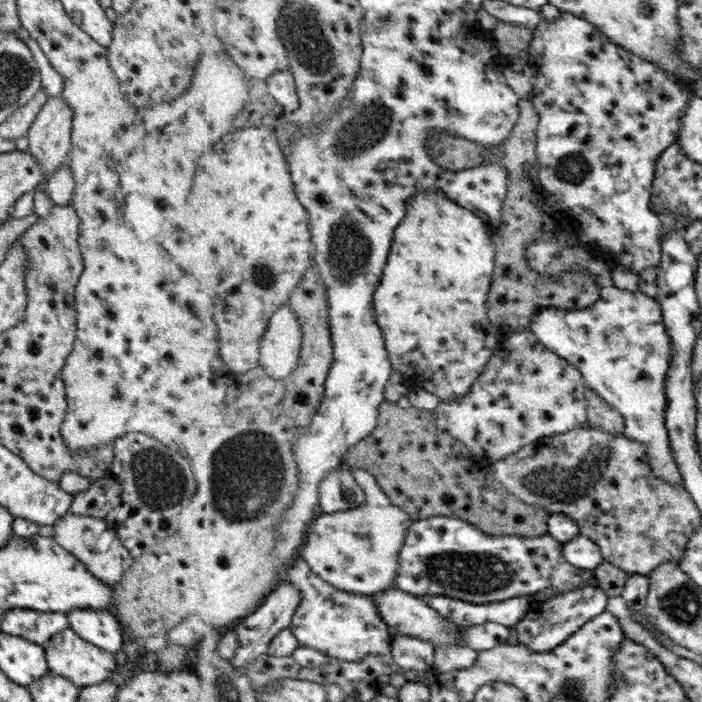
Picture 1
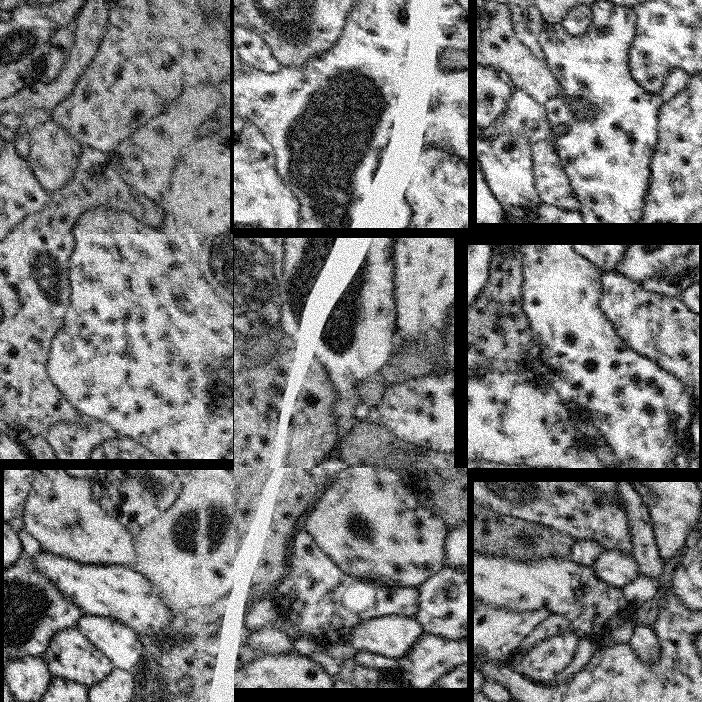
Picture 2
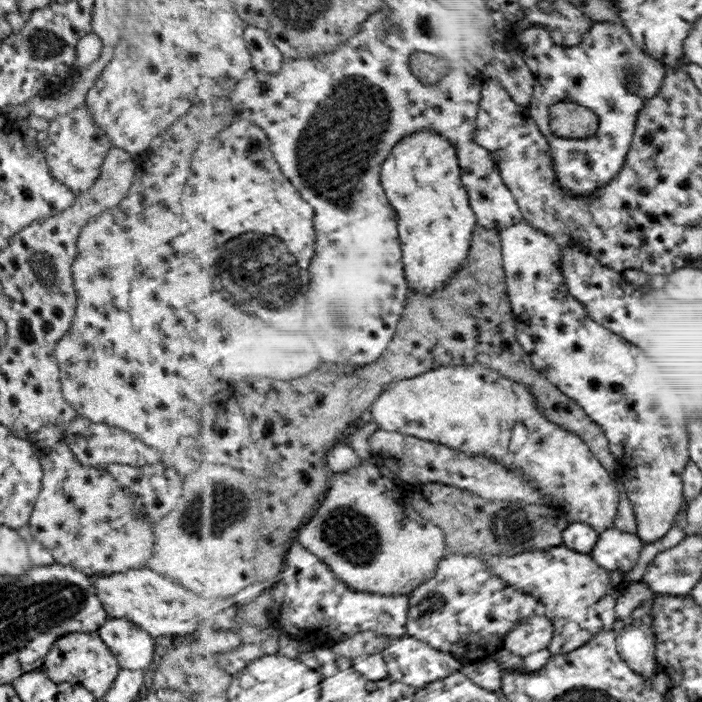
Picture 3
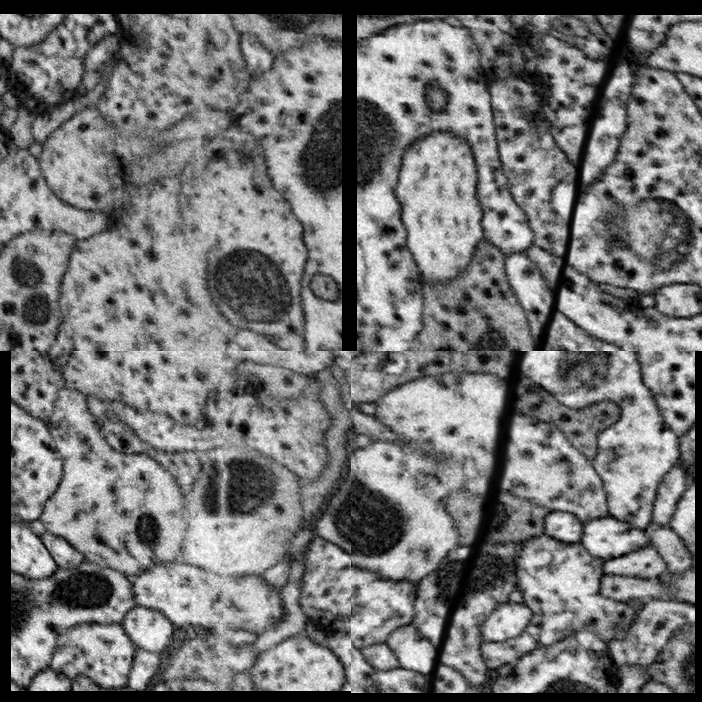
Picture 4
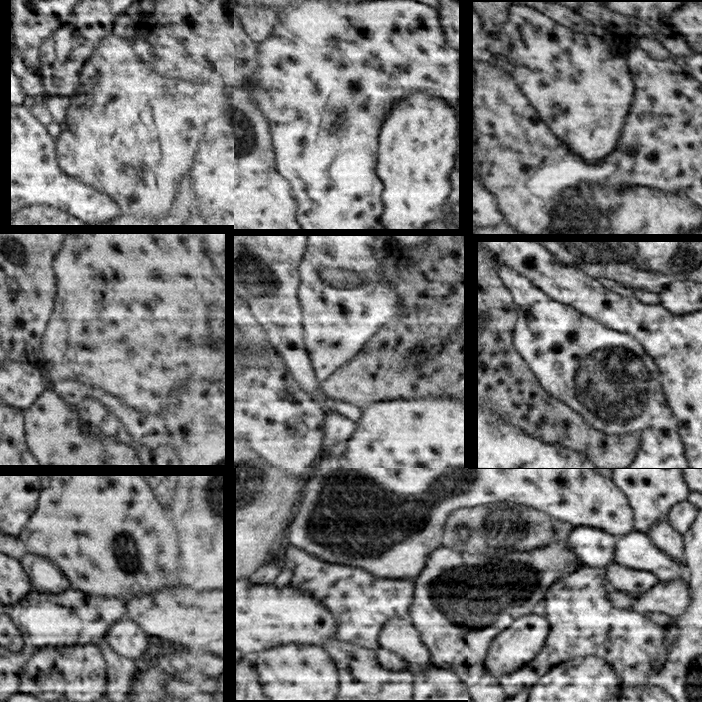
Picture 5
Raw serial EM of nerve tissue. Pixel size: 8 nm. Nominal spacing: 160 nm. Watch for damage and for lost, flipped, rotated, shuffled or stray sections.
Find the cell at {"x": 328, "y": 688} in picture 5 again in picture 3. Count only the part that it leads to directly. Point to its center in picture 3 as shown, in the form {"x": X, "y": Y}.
{"x": 275, "y": 692}

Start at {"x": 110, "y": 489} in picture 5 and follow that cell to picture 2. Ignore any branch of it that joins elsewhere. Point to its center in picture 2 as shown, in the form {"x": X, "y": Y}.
{"x": 60, "y": 512}

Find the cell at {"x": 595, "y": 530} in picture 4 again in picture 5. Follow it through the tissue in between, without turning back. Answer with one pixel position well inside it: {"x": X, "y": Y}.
{"x": 636, "y": 550}

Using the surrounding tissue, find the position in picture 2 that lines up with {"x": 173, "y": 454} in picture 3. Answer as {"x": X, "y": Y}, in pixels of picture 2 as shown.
{"x": 164, "y": 443}

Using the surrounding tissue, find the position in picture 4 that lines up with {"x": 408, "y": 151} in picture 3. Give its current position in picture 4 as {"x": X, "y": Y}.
{"x": 422, "y": 167}

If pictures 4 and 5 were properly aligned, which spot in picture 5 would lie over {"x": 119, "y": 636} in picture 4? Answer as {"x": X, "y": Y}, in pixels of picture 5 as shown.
{"x": 93, "y": 654}

